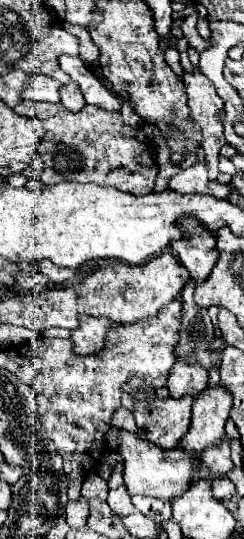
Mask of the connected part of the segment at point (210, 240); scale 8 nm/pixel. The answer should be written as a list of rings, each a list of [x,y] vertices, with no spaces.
[[[191,217],[181,219],[179,227],[187,231],[189,237],[181,241],[173,241],[171,245],[173,253],[179,257],[181,265],[189,271],[189,277],[195,283],[207,281],[209,273],[213,271],[213,265],[219,259],[215,237],[205,233],[205,229],[201,229],[201,223],[197,223],[197,219]]]

